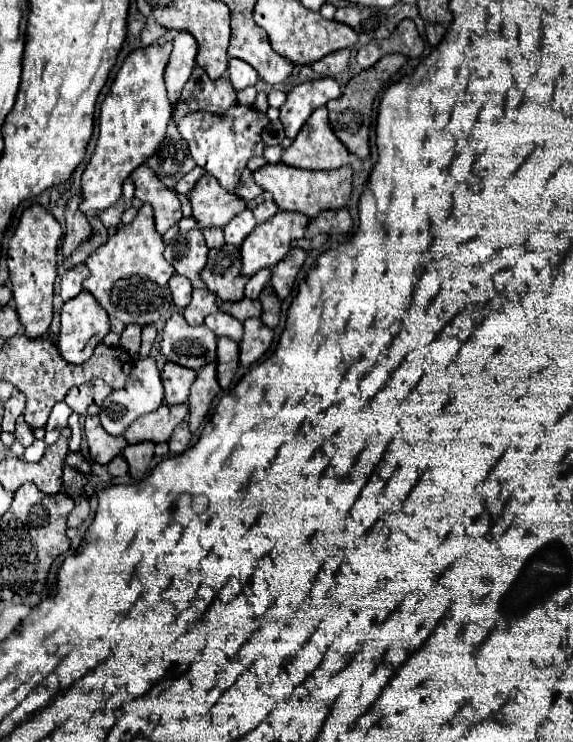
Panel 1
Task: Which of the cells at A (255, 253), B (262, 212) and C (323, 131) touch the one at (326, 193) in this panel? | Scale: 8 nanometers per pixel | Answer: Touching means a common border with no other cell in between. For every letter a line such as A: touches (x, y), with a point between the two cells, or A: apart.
A: touches (296, 212)
B: touches (274, 201)
C: touches (312, 169)

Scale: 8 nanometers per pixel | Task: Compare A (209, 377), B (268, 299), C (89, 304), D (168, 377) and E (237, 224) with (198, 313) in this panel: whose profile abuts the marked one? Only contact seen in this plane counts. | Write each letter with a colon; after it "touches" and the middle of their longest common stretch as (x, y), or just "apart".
A: apart
B: apart
C: apart
D: apart
E: apart

